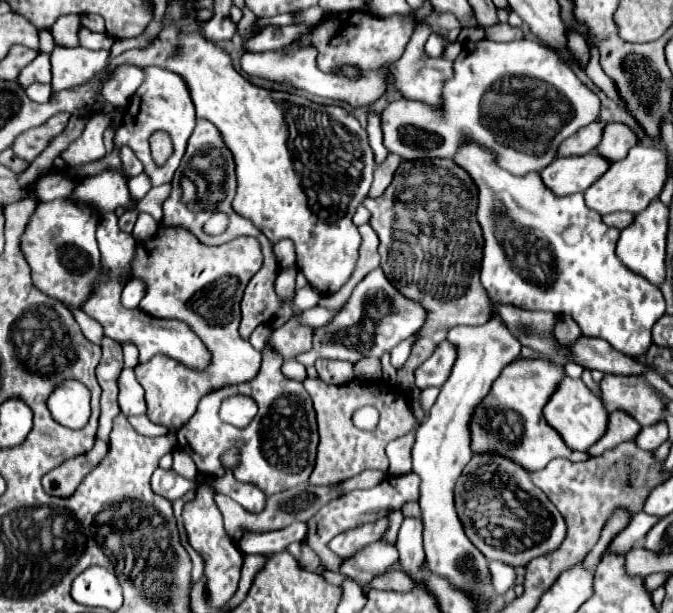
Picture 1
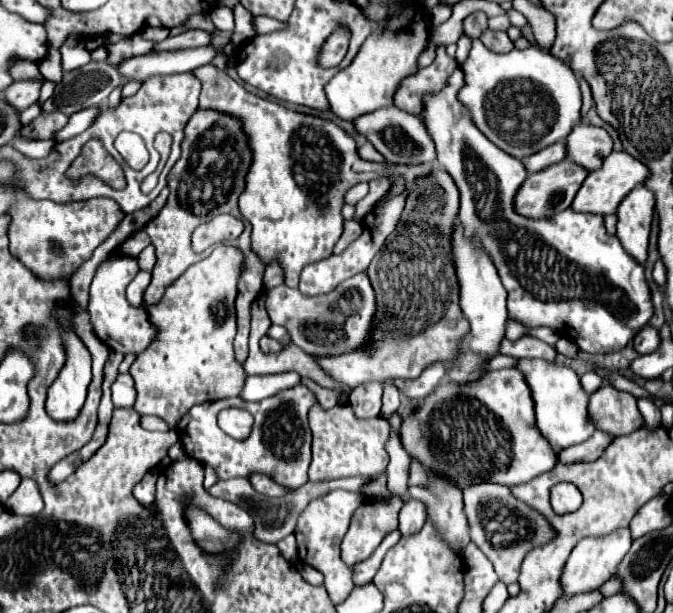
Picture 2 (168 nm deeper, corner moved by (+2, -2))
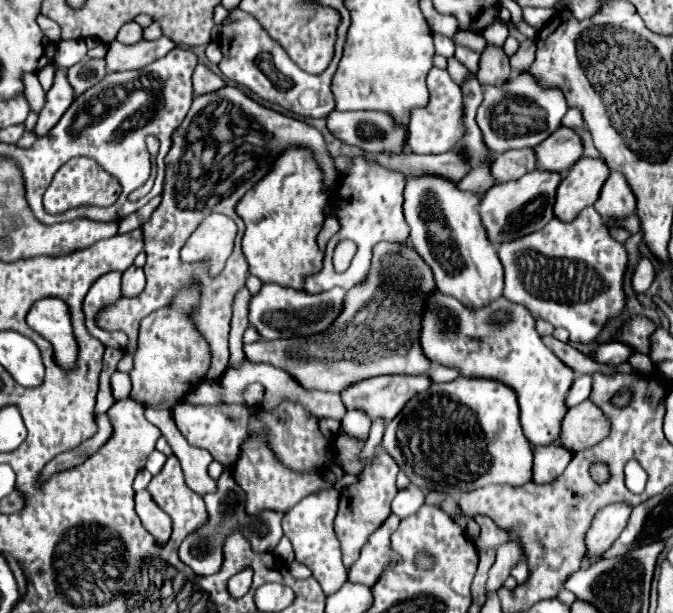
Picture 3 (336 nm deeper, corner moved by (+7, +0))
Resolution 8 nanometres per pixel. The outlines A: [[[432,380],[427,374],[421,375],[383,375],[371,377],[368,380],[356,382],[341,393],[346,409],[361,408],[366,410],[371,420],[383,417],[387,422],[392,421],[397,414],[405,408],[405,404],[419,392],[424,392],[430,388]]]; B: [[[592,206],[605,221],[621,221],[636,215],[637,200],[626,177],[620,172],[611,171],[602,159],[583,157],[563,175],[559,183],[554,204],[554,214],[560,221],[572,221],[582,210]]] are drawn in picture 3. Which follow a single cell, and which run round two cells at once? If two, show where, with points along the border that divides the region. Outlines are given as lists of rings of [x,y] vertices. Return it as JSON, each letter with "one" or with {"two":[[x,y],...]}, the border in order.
{"A":"one","B":{"two":[[611,171],[602,185],[593,206]]}}

